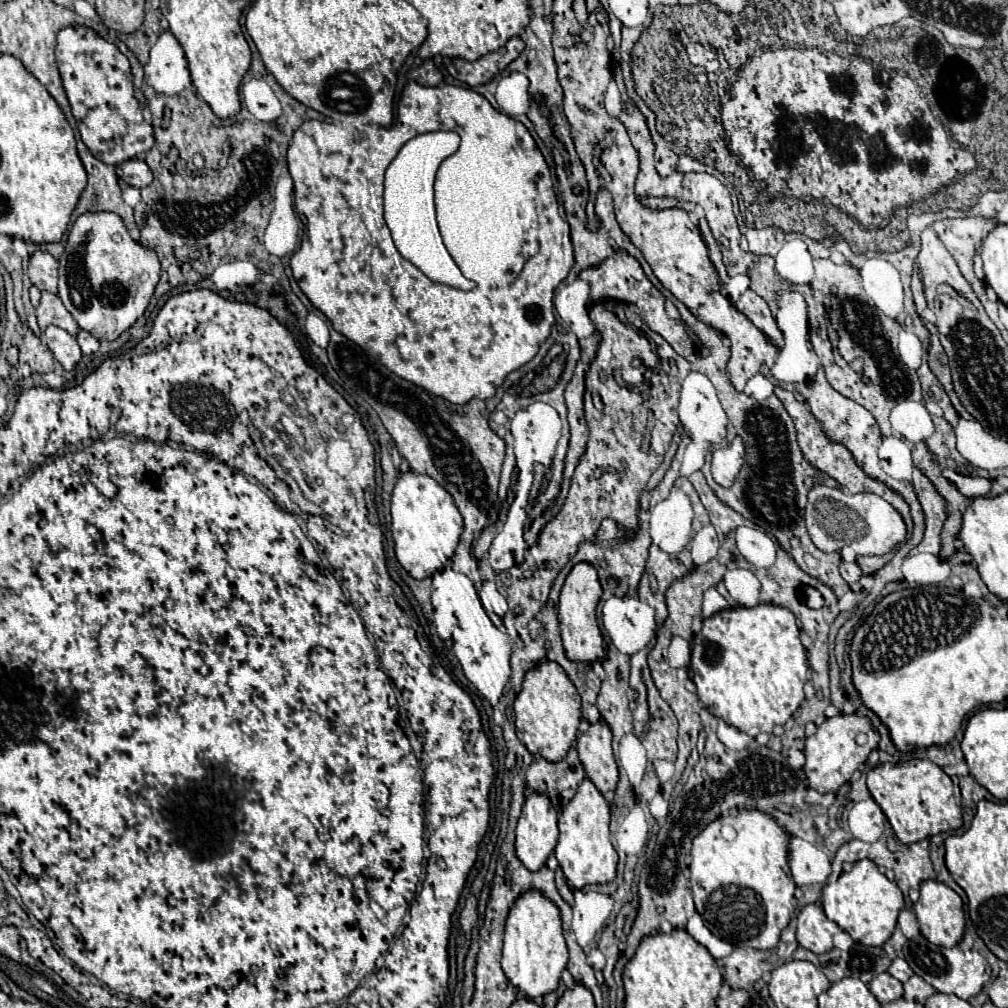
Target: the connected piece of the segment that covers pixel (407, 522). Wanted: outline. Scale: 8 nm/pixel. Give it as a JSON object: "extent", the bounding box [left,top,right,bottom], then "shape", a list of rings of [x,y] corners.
{"extent":[391,471,463,579],"shape":[[[413,471],[401,473],[391,495],[391,533],[395,541],[395,555],[401,567],[413,579],[425,579],[443,569],[453,557],[459,537],[463,533],[463,519],[451,495],[439,487],[431,477]]]}

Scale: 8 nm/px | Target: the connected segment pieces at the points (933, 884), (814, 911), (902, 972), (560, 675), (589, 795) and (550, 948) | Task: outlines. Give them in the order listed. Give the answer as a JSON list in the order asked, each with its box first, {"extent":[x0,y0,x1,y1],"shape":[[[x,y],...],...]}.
[{"extent":[915,881,965,947],"shape":[[[923,881],[921,897],[915,903],[919,929],[933,945],[953,947],[965,933],[961,897],[941,881]]]},{"extent":[797,903,839,955],"shape":[[[813,903],[805,905],[797,915],[797,941],[803,949],[813,951],[815,955],[827,953],[833,947],[831,939],[837,929],[839,927],[825,917],[823,909]]]},{"extent":[889,957,913,983],"shape":[[[899,957],[899,959],[895,959],[895,961],[891,963],[891,967],[889,967],[889,975],[895,977],[895,979],[899,979],[901,983],[905,983],[905,981],[913,975],[913,971],[911,971],[911,967],[907,965],[907,961]]]},{"extent":[513,657,581,761],"shape":[[[545,657],[539,665],[529,669],[513,707],[517,736],[533,755],[541,755],[547,761],[559,761],[567,755],[567,749],[577,739],[581,697],[561,665]]]},{"extent":[555,777,617,889],"shape":[[[585,777],[575,797],[561,811],[559,841],[555,847],[557,861],[571,889],[581,889],[585,885],[607,883],[615,879],[617,851],[609,839],[609,817],[611,817],[611,809],[609,803],[605,801],[605,795],[593,785],[593,781],[589,781],[589,777]]]},{"extent":[501,889,567,999],"shape":[[[529,889],[529,893],[521,893],[509,911],[507,925],[505,925],[505,945],[503,945],[503,959],[501,967],[507,979],[517,987],[519,993],[527,995],[529,999],[543,997],[551,993],[559,985],[561,971],[567,967],[567,945],[561,927],[561,911],[549,897],[537,893],[537,889]]]}]

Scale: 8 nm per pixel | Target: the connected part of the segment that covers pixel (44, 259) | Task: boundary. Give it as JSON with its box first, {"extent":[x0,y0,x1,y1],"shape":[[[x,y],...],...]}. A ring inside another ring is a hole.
{"extent":[27,249,59,293],"shape":[[[37,249],[29,257],[27,275],[29,275],[31,283],[35,287],[39,287],[39,291],[57,293],[57,267],[59,267],[59,263],[51,253]]]}

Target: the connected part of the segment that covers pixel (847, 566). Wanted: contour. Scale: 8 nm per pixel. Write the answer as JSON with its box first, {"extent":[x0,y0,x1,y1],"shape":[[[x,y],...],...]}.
{"extent":[841,563,861,583],"shape":[[[841,563],[841,577],[847,581],[847,583],[857,583],[859,579],[861,579],[861,569],[859,569],[859,565],[857,563]]]}

